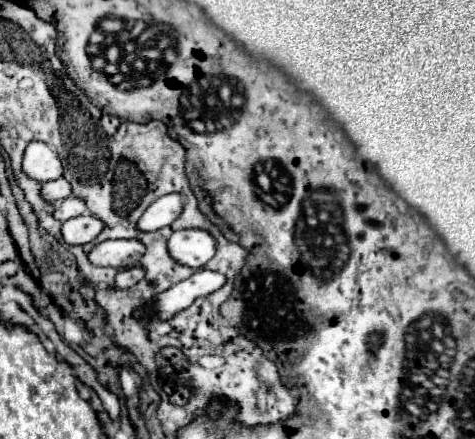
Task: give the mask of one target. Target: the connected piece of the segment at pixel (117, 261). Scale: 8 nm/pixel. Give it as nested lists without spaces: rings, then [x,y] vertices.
[[[115,239],[115,241],[103,241],[95,245],[89,253],[89,261],[97,267],[133,267],[141,255],[145,253],[145,247],[135,239]]]

